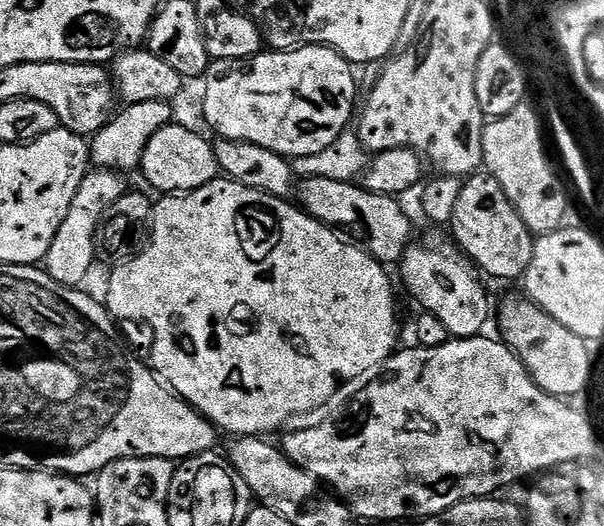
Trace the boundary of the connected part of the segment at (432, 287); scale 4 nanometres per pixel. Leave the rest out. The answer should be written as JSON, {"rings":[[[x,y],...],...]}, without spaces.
{"rings":[[[427,234],[420,242],[418,239],[407,247],[401,263],[403,282],[408,292],[423,305],[422,309],[445,324],[451,338],[474,338],[484,333],[483,325],[493,314],[493,302],[491,306],[486,288],[479,283],[476,267],[454,241],[443,234]]]}

